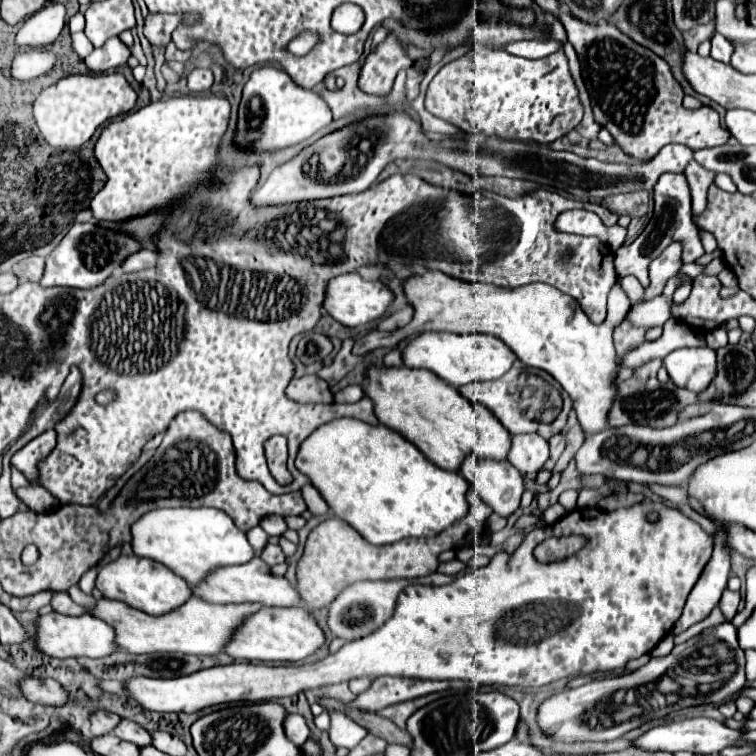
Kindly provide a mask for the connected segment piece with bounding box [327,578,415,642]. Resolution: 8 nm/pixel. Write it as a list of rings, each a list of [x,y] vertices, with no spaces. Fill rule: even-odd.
[[[397,578],[397,580],[377,580],[377,582],[357,582],[349,588],[345,588],[329,606],[327,614],[327,626],[333,636],[343,638],[345,642],[363,638],[371,632],[375,632],[379,626],[383,626],[395,610],[395,600],[403,588],[409,584],[415,584],[413,578]]]

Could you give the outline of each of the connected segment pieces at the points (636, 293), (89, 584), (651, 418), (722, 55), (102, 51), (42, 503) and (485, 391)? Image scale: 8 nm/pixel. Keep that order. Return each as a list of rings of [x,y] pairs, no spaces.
[[[625,276],[621,278],[621,286],[625,288],[627,296],[631,298],[631,304],[637,304],[643,296],[643,288],[641,288],[641,282],[635,278],[635,276]]]
[[[93,566],[93,568],[89,568],[89,570],[81,576],[81,580],[79,580],[79,588],[81,588],[83,592],[91,594],[91,590],[95,588],[95,576],[97,576],[97,572],[99,572],[99,568]]]
[[[649,360],[633,370],[633,384],[619,384],[613,408],[607,416],[607,422],[611,428],[619,428],[625,424],[639,424],[639,426],[649,426],[649,428],[667,428],[677,424],[677,412],[685,404],[695,404],[697,394],[689,390],[661,390],[661,384],[657,380],[657,370],[661,368],[661,360]]]
[[[715,34],[711,38],[711,58],[713,60],[719,60],[719,62],[729,62],[729,56],[733,54],[733,46],[731,42],[721,36],[721,34]]]
[[[113,36],[103,46],[95,48],[85,58],[85,64],[93,72],[105,72],[109,68],[117,68],[117,66],[125,64],[129,60],[129,56],[131,56],[131,50],[117,36]]]
[[[29,485],[15,490],[15,494],[33,511],[42,513],[58,506],[60,502],[41,486]]]
[[[511,368],[505,376],[491,380],[491,382],[471,382],[459,388],[461,396],[465,396],[469,402],[473,404],[481,404],[487,410],[491,410],[495,414],[495,418],[507,428],[507,430],[523,430],[523,422],[553,422],[557,418],[557,414],[561,412],[563,400],[561,394],[555,386],[551,386],[547,380],[543,380],[537,374],[527,374],[527,372],[519,372],[517,376],[517,368]]]

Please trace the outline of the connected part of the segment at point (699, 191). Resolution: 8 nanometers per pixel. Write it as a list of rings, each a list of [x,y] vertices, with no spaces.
[[[691,160],[685,166],[685,172],[683,174],[687,176],[687,184],[689,184],[689,190],[691,190],[693,214],[697,216],[697,214],[701,214],[705,210],[705,192],[707,192],[707,188],[715,180],[715,172],[705,170],[701,164],[697,164],[695,160]]]

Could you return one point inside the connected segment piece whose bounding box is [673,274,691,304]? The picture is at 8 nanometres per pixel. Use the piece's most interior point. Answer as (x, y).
(682, 294)

